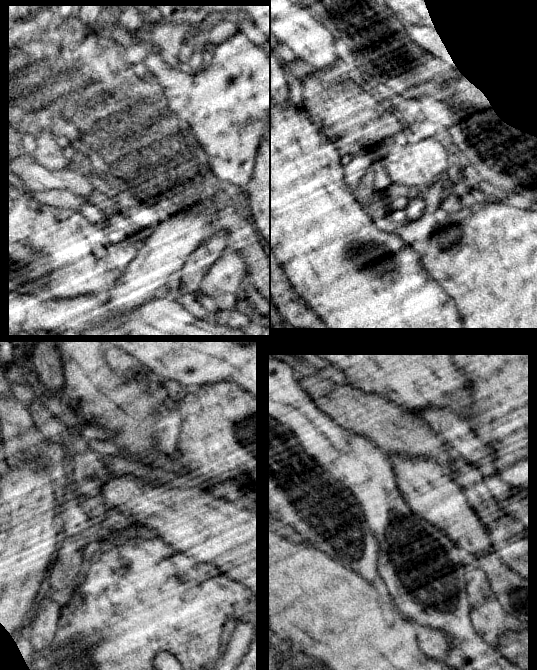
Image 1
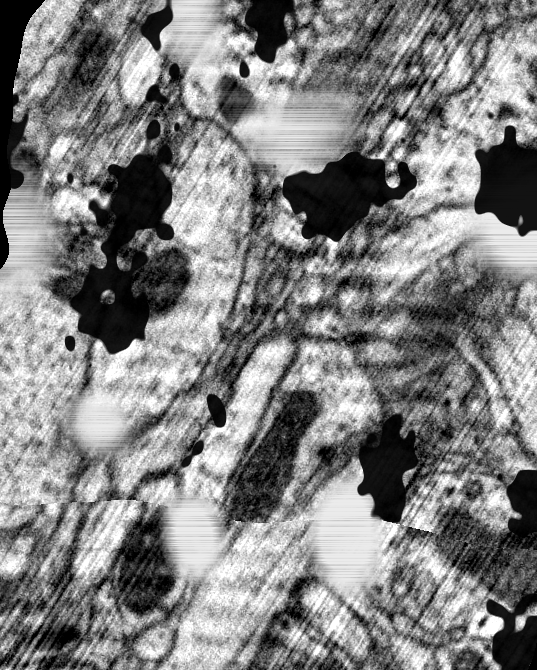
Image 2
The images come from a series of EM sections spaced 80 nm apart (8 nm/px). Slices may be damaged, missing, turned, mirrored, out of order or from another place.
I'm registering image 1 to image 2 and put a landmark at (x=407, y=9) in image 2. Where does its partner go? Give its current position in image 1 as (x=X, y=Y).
(x=53, y=88)

